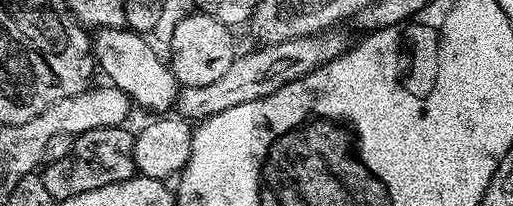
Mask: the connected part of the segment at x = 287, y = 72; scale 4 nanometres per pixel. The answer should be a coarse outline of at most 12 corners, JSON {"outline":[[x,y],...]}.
{"outline":[[335,32],[236,55],[225,78],[180,87],[180,117],[202,122],[272,96],[347,51]]}

